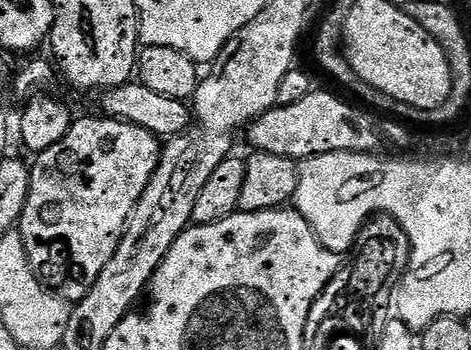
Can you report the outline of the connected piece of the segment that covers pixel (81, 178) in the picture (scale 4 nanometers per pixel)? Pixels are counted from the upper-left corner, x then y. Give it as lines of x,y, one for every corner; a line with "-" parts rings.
97,115
98,117
82,117
73,122
68,131
68,135
64,135
64,139
60,139
60,143
48,147
48,151
37,154
33,158
32,164
29,166
30,182
28,183
28,193
26,202
24,203
24,211
22,218
19,219
16,229
22,234
22,242
26,248
26,258
30,264
30,270
34,272
41,284
47,289
58,294
63,301
67,303
77,303
81,297
96,283
96,275
100,275
100,271
104,271
104,263
108,263
108,259
112,259
112,255
116,255
116,247
118,246
118,238
122,236
122,229
126,226
128,215
132,211
132,207
136,207
136,199
140,199
140,195
144,195
144,187
148,187
148,179
156,171
158,166
158,158
160,156
159,138
149,133
148,130
142,129
132,122
121,121
114,117
105,115

